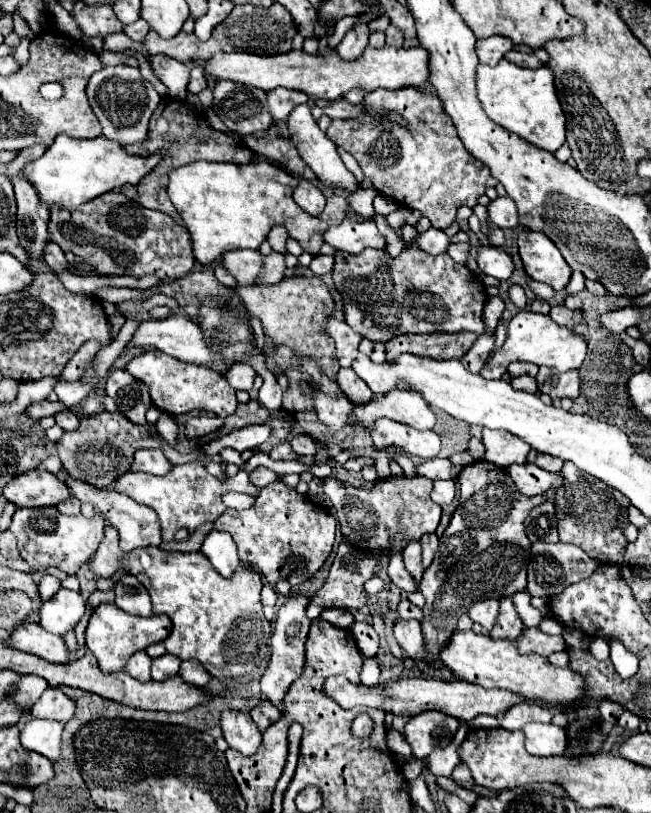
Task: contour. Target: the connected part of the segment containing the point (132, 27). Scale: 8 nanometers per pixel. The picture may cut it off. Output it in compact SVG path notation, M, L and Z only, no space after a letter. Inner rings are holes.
M137 20L137 22L133 22L133 24L129 24L129 26L125 26L125 34L131 38L131 40L135 40L135 42L143 42L143 38L145 38L145 34L149 32L151 28L147 26L147 22L143 22L143 20Z

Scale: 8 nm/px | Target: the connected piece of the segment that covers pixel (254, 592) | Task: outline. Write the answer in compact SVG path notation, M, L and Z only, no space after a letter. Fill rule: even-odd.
M105 526L105 538L87 566L101 578L111 578L119 568L125 568L149 590L153 612L171 618L171 634L145 648L151 658L173 654L181 660L199 660L215 678L245 676L265 660L271 624L263 616L259 598L263 582L257 570L241 566L231 578L223 578L201 552L165 552L153 546L133 550L125 560L119 548L119 532L113 526Z

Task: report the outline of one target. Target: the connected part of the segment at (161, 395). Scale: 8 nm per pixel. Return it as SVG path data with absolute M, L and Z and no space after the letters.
M147 350L147 352L135 356L125 366L125 370L131 376L135 376L147 384L153 404L165 414L181 416L181 414L189 414L191 410L207 410L207 412L213 412L213 414L225 418L225 416L233 414L237 408L235 388L223 376L213 374L205 366L195 366L195 364L181 362L177 358L171 358L169 354L163 354L161 350Z

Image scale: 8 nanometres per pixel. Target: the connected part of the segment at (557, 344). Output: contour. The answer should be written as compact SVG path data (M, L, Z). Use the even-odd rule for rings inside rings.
M519 312L517 316L513 316L513 320L509 322L507 328L507 338L503 342L503 346L499 350L495 350L483 364L481 374L485 378L501 378L507 370L507 366L511 362L531 362L537 366L551 366L557 368L559 372L567 372L573 368L579 368L583 358L587 352L587 344L583 340L583 336L569 332L567 328L557 326L551 316L543 316L543 314L535 314L535 312Z

